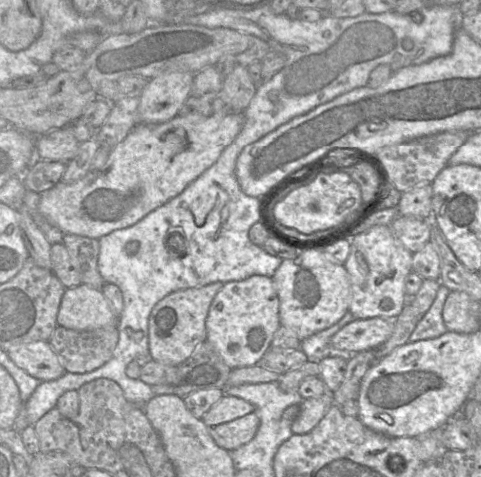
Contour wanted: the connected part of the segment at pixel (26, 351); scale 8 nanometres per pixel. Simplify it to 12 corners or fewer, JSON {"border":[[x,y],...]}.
{"border":[[48,341],[21,343],[6,352],[42,382],[66,373]]}

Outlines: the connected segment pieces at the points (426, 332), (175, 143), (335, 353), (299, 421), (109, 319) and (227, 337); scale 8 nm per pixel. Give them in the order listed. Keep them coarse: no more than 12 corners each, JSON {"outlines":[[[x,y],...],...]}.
{"outlines":[[[440,285],[435,300],[417,323],[409,342],[448,331],[442,311],[449,292]],[[243,112],[136,125],[40,194],[64,234],[134,225],[210,168]],[[348,310],[336,324],[302,340],[310,362],[327,357],[348,361],[352,353],[334,348],[331,338],[355,318]],[[331,393],[302,400],[291,424],[307,434],[334,404]],[[66,288],[57,324],[73,330],[117,325],[102,289]],[[272,277],[224,283],[206,341],[231,369],[260,364],[281,326]]]}

